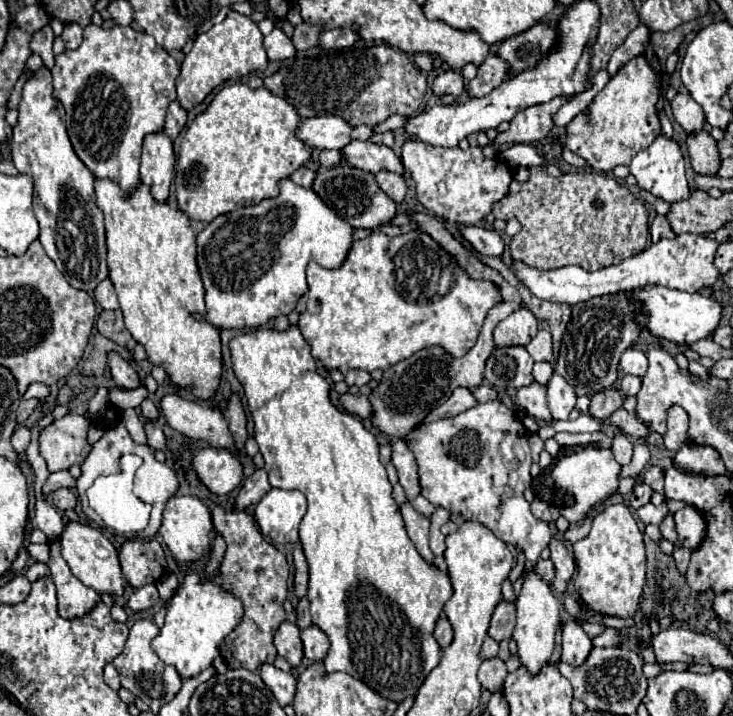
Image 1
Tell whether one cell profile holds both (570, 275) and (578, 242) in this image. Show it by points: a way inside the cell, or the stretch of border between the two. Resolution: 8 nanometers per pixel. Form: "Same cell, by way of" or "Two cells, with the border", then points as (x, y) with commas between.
Two cells, with the border (543, 271), (559, 269), (566, 265), (577, 265), (582, 267), (582, 269), (586, 269), (586, 271), (597, 271), (600, 269)

